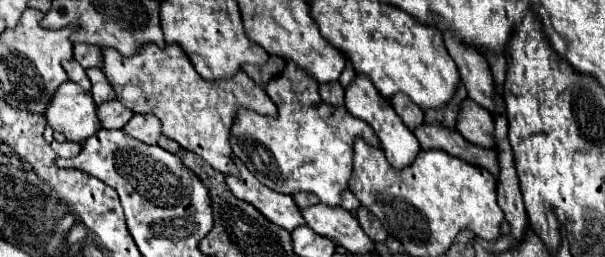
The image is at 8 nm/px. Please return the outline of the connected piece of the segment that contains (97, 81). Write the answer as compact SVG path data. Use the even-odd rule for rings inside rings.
M88 69L86 73L88 73L90 81L92 81L90 93L96 99L96 105L100 105L104 101L110 101L110 99L116 99L116 93L112 91L112 85L108 83L108 79L106 79L102 69Z

